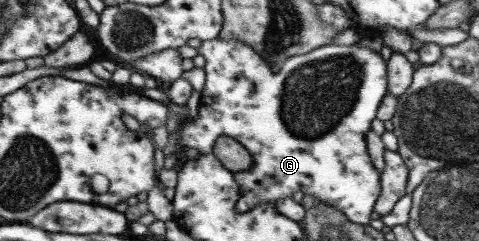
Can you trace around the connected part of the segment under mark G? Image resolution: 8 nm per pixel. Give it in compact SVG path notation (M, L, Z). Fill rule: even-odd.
M219 38L205 40L196 50L197 54L203 56L206 62L202 68L205 74L204 85L200 90L197 119L183 119L181 131L179 131L179 135L176 138L178 141L177 146L180 145L183 150L194 148L201 153L211 152L212 144L219 135L227 135L233 138L233 140L236 140L241 146L244 146L252 158L251 168L249 170L243 170L243 172L233 173L233 178L235 178L240 192L239 202L245 204L245 210L251 210L254 206L258 205L258 202L274 203L280 198L285 198L286 196L291 197L293 192L299 190L303 194L314 196L323 204L334 207L340 213L343 213L351 222L367 225L369 216L374 211L374 202L380 193L380 173L373 168L373 163L366 149L364 136L365 132L370 129L371 121L373 118L376 118L376 112L381 99L387 93L386 63L381 59L381 55L371 51L368 47L358 46L357 43L348 46L331 43L320 46L305 54L286 58L279 64L280 68L277 72L271 72L269 69L271 64L263 60L252 48L239 41L223 41Z

